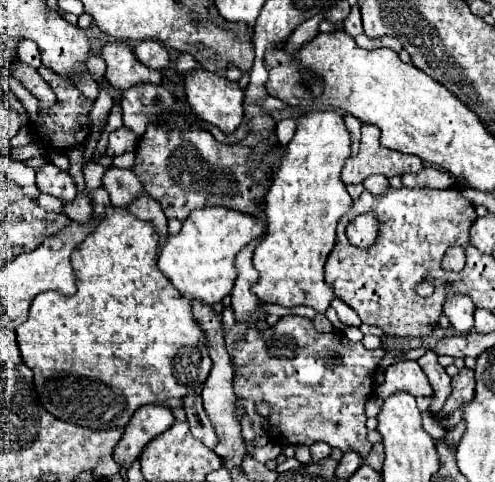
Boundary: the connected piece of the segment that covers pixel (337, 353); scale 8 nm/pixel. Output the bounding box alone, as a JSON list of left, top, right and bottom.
[233,316,383,458]

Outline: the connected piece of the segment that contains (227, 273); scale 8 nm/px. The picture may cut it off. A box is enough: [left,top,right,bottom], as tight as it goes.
[159,208,263,304]

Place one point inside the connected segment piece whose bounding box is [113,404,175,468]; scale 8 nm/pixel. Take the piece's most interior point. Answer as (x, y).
(149, 421)

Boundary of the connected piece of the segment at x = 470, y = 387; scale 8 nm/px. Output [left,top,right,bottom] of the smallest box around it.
[443,368,475,416]

